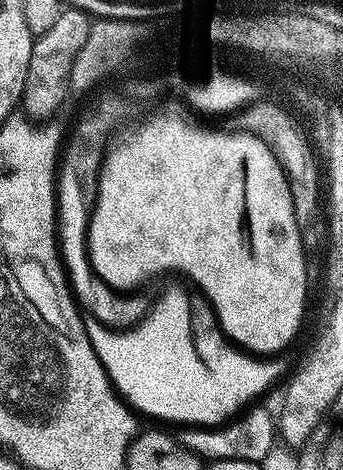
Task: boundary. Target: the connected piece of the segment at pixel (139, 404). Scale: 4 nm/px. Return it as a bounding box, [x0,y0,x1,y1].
[86,291,283,425]

